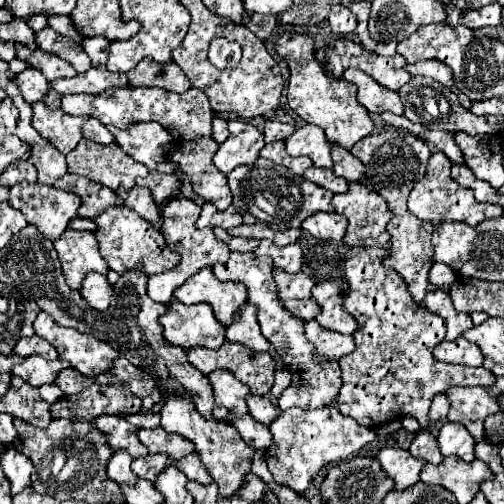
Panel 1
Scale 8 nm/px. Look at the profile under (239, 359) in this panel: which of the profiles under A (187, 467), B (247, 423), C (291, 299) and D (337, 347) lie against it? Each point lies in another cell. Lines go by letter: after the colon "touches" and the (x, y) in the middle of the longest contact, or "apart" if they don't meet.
A: apart
B: apart
C: apart
D: apart

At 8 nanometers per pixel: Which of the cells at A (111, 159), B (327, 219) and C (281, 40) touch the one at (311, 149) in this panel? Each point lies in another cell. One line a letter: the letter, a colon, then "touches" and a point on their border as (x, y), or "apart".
A: apart
B: apart
C: touches (321, 130)

